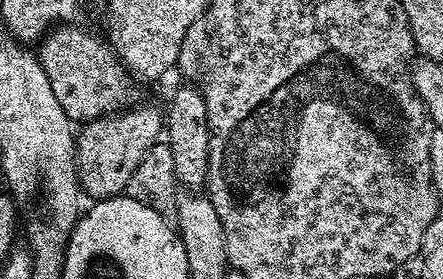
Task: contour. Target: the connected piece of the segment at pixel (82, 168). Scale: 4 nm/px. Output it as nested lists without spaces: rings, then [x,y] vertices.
[[[137,104],[131,109],[119,113],[111,113],[109,117],[99,117],[97,121],[89,121],[83,126],[84,130],[76,133],[76,179],[80,183],[81,190],[88,193],[96,201],[104,201],[108,197],[118,197],[124,193],[126,183],[130,183],[130,175],[134,175],[134,167],[142,163],[142,155],[150,151],[161,140],[162,130],[166,121],[152,105]]]

